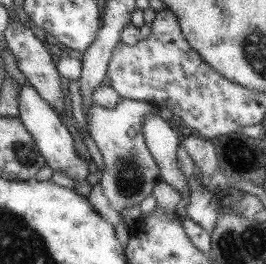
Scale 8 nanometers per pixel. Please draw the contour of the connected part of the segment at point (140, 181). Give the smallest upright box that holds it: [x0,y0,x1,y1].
[89,98,159,216]

